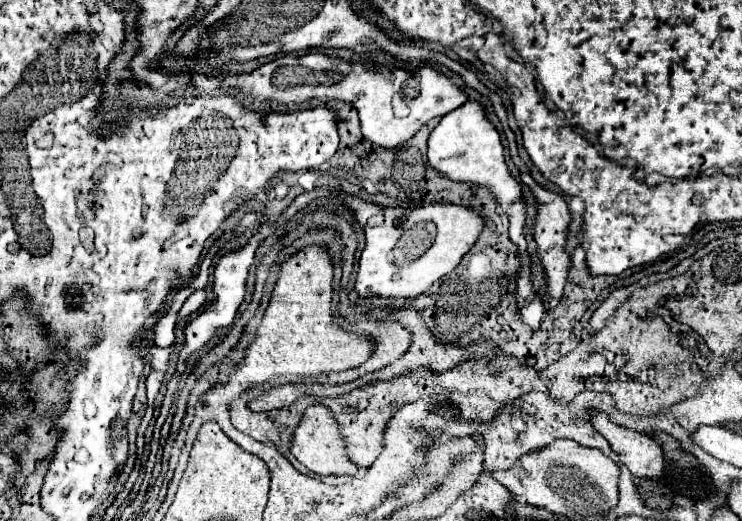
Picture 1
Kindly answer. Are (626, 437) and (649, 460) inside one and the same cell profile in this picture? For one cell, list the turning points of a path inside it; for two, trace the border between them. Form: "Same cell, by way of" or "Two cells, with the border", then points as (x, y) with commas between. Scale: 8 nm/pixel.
Same cell, by way of (635, 449)

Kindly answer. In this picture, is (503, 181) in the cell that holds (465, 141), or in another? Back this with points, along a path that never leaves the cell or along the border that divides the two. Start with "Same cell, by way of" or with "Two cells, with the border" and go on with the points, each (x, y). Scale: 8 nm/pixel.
Same cell, by way of (486, 160)

